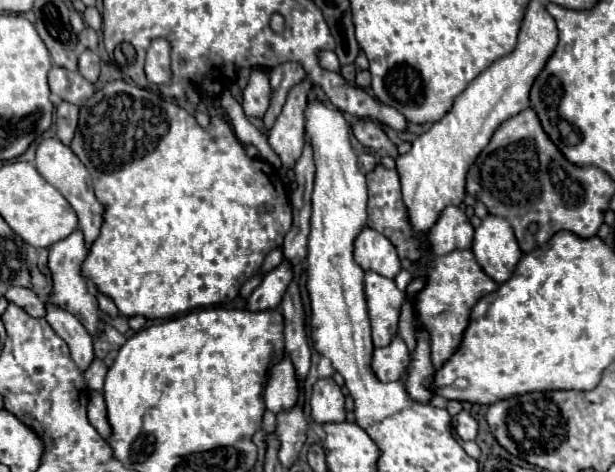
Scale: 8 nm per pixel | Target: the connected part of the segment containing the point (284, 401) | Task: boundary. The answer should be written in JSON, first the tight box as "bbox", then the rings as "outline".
{"bbox":[264,353,298,413],"outline":[[[284,353],[282,361],[278,361],[272,369],[270,369],[270,379],[264,391],[264,401],[266,401],[266,409],[278,413],[284,409],[294,407],[298,399],[298,383],[296,383],[296,371],[294,365],[288,357],[288,353]]]}

